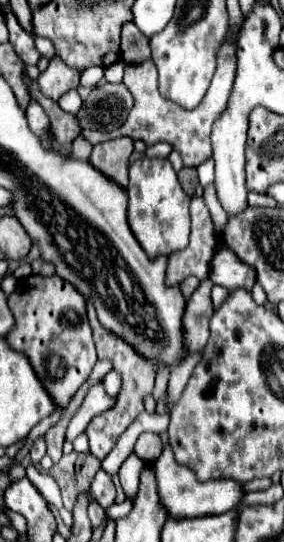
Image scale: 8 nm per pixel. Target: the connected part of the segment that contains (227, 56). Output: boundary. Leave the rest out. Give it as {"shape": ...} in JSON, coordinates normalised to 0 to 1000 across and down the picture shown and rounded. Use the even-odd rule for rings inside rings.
{"shape":[[[796,59],[789,77],[775,81],[775,89],[761,92],[761,133],[746,144],[746,155],[718,177],[718,185],[683,199],[683,203],[655,203],[641,196],[620,196],[620,188],[577,181],[556,166],[556,137],[549,137],[549,122],[535,111],[521,114],[437,114],[437,155],[451,159],[451,166],[472,177],[472,196],[451,210],[451,221],[401,244],[324,244],[324,240],[296,240],[282,244],[282,251],[296,258],[310,258],[324,269],[373,262],[373,258],[401,258],[423,251],[451,251],[465,258],[500,258],[514,269],[535,269],[549,262],[592,262],[606,266],[648,295],[648,306],[676,306],[697,310],[718,295],[746,292],[746,232],[761,225],[761,218],[775,218],[775,210],[789,210],[789,196],[803,192],[803,173],[817,170],[817,151],[824,151],[824,137],[831,137],[831,92],[838,92],[838,59]]]}

